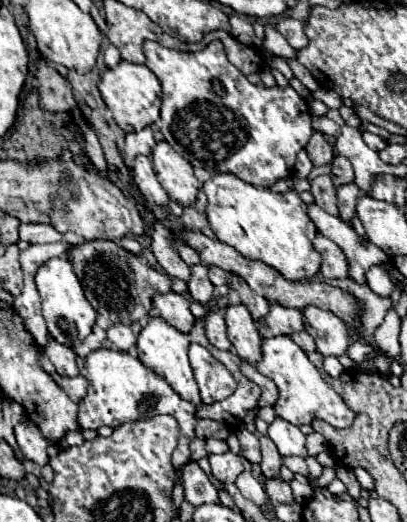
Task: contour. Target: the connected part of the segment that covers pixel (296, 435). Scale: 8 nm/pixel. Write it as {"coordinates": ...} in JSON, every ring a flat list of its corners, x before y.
{"coordinates":[[277,416,269,424,267,436,275,442,275,446,277,446,281,456,301,456,301,458,307,456,305,434,297,426,293,426,291,422,287,422,287,420]]}

